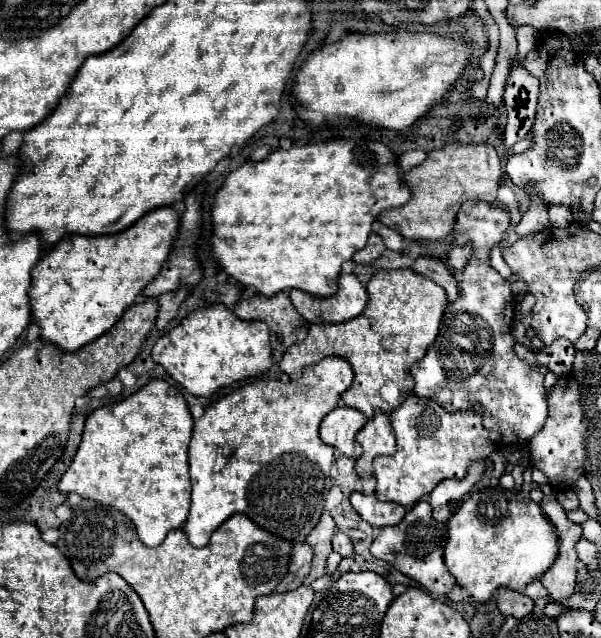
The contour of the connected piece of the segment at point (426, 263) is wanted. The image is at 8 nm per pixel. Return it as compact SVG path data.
M420 256L414 264L412 264L412 270L434 280L436 284L440 284L444 290L446 290L446 296L448 300L456 300L458 298L458 286L456 286L456 280L454 276L450 274L450 270L444 266L442 260L436 260L434 256Z

